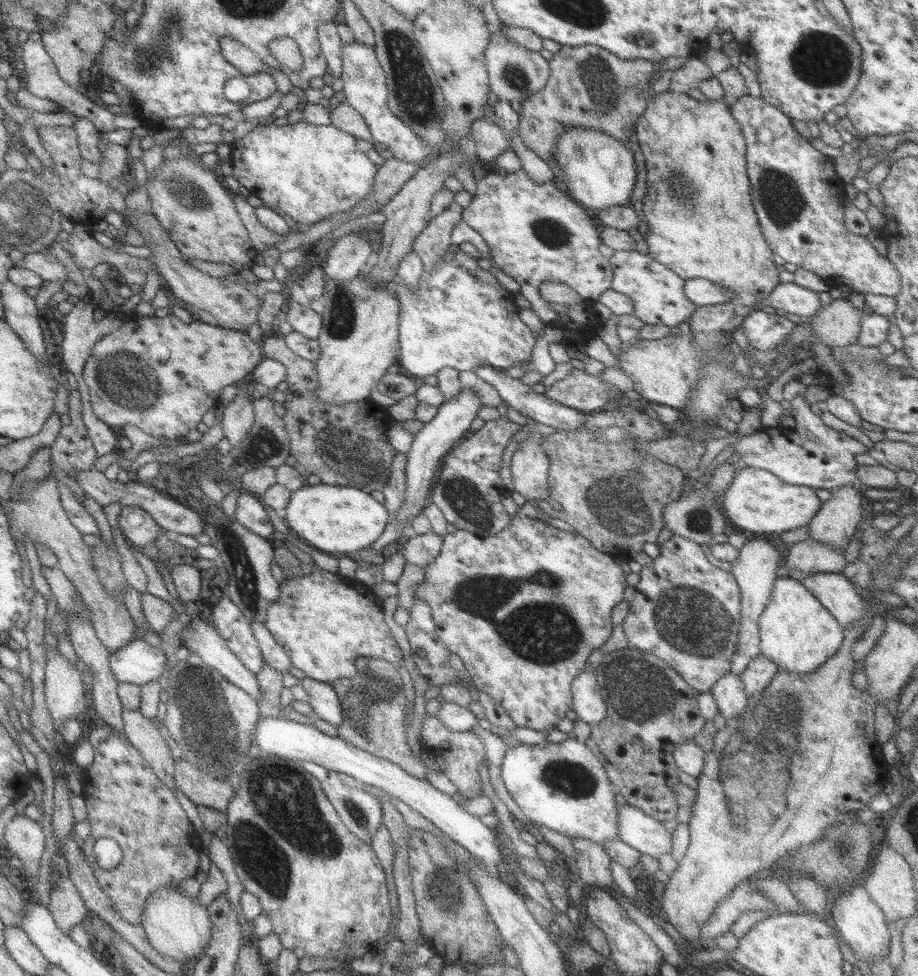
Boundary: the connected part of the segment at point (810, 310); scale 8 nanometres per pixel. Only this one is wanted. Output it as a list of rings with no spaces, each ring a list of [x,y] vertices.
[[[790,281],[779,282],[761,303],[802,319],[811,317],[820,305],[817,293],[800,288]]]

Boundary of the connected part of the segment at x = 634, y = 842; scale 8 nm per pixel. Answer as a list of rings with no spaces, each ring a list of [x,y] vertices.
[[[627,804],[617,807],[617,839],[654,859],[670,853],[672,846],[670,834],[660,822]]]

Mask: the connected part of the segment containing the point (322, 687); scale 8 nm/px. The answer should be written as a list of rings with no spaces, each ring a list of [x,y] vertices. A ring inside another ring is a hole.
[[[303,677],[299,684],[308,696],[306,702],[311,706],[311,712],[323,722],[334,727],[339,726],[342,721],[342,708],[333,687],[309,677]]]

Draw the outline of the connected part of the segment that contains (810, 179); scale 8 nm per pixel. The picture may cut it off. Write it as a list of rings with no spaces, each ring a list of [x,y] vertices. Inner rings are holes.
[[[743,95],[738,97],[733,104],[729,105],[729,114],[735,119],[735,122],[741,129],[744,141],[746,142],[745,160],[746,160],[746,175],[749,179],[749,190],[751,195],[751,202],[753,210],[757,215],[757,220],[760,226],[760,231],[765,242],[768,244],[769,250],[772,254],[777,254],[779,258],[783,259],[783,262],[789,262],[794,264],[797,268],[803,268],[809,272],[813,272],[816,276],[819,276],[828,288],[849,287],[851,291],[859,294],[875,294],[875,296],[887,296],[895,297],[895,294],[899,293],[899,274],[897,270],[893,268],[893,264],[889,262],[885,257],[879,255],[873,246],[865,239],[865,237],[849,233],[843,225],[843,202],[841,200],[843,190],[843,182],[840,181],[834,173],[834,168],[831,159],[827,155],[819,153],[815,148],[811,147],[809,141],[797,134],[797,132],[791,127],[790,118],[779,112],[777,108],[773,108],[769,104],[766,104],[760,97],[750,97],[749,95]]]

